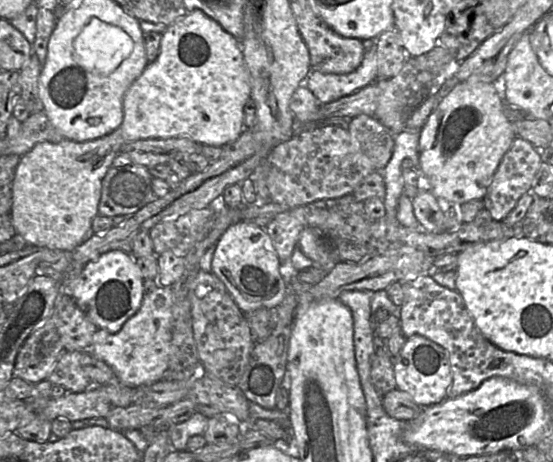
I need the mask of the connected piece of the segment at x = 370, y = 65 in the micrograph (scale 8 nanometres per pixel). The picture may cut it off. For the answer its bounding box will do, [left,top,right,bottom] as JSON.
[307,39,377,104]

